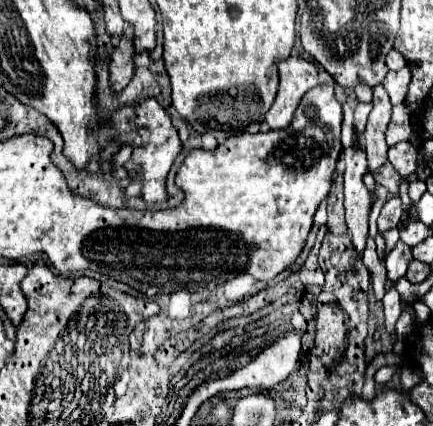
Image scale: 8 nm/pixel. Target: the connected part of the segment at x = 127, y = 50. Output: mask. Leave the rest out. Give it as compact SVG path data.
M122 37L110 59L110 85L114 91L122 91L134 75L134 43Z

